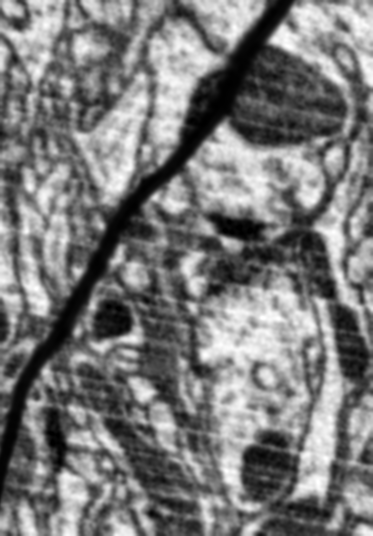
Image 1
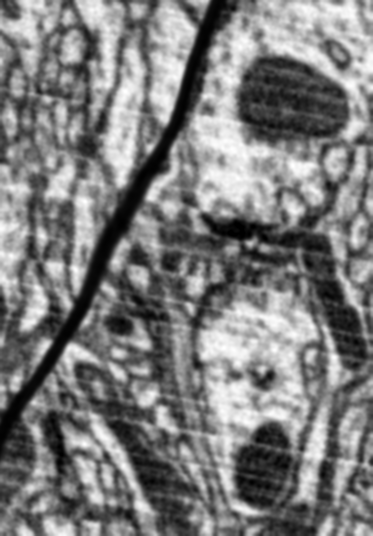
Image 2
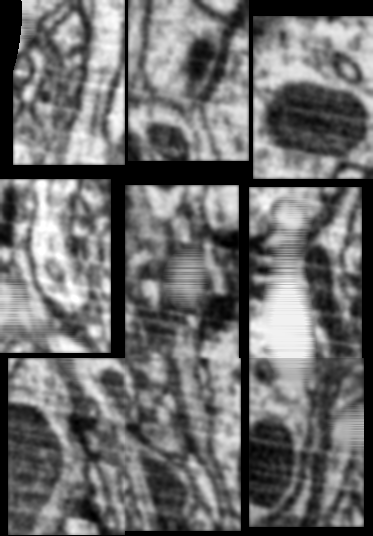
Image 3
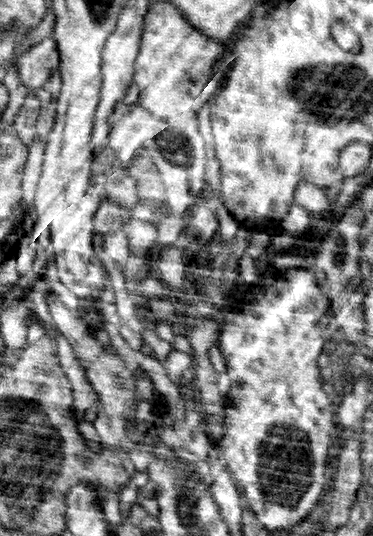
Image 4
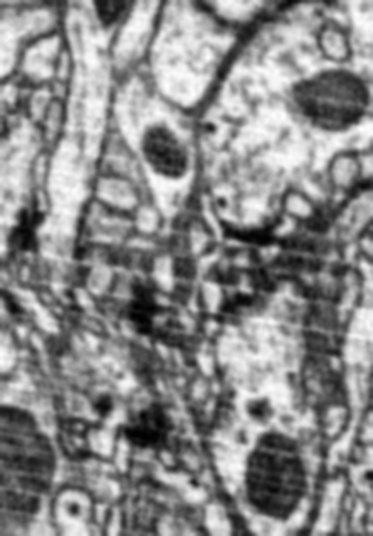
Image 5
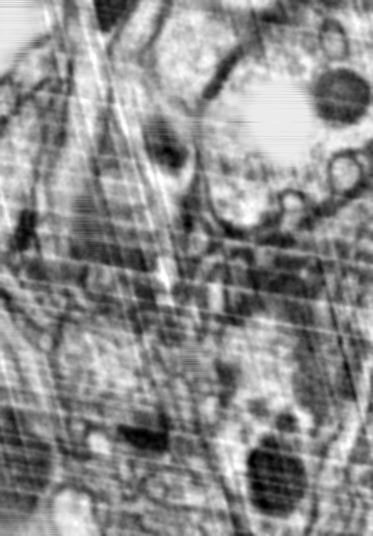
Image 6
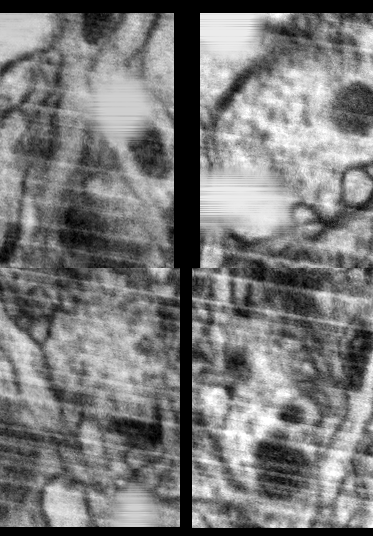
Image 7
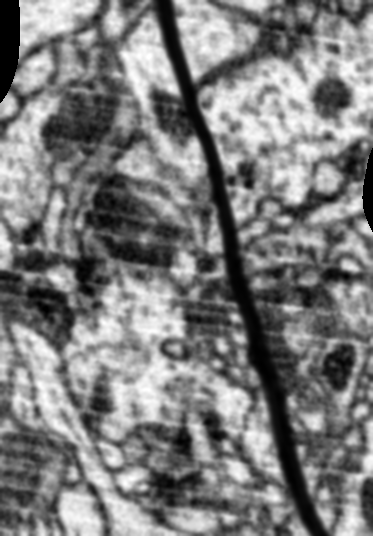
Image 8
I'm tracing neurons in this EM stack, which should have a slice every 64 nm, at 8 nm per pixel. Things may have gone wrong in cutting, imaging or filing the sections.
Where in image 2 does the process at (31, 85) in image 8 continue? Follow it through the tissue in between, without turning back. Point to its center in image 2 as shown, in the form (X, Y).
(76, 45)

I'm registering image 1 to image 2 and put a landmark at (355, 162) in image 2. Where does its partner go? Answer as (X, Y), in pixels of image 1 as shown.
(354, 161)

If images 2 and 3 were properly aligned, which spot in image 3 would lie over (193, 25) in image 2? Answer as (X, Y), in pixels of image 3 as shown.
(181, 0)

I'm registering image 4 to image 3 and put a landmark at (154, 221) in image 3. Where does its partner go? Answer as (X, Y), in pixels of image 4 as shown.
(174, 205)

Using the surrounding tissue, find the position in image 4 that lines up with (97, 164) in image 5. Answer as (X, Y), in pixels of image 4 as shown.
(87, 174)

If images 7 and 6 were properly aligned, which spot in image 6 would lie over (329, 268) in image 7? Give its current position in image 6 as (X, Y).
(324, 277)

